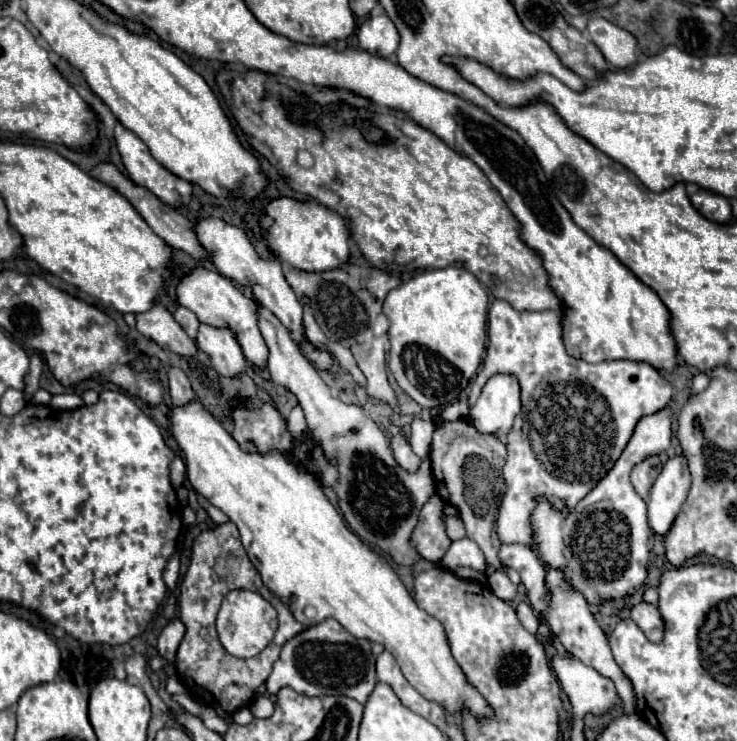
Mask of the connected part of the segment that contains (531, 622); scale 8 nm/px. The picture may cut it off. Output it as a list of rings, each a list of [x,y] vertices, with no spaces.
[[[521,602],[515,610],[517,610],[519,622],[521,622],[531,634],[537,634],[537,630],[539,630],[539,620],[537,620],[537,616],[533,614],[533,608],[531,608],[527,602]]]

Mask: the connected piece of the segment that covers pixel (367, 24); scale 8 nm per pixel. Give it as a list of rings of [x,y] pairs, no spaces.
[[[387,14],[367,18],[361,24],[361,28],[357,32],[357,38],[359,38],[359,46],[363,50],[379,54],[383,58],[393,56],[397,52],[399,40],[401,40],[395,24],[389,20]]]

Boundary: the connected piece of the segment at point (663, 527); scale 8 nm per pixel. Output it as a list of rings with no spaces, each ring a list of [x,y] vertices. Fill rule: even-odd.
[[[675,454],[663,464],[663,470],[657,476],[647,500],[649,524],[655,534],[665,534],[671,528],[689,492],[689,486],[691,472],[687,458],[683,454]]]

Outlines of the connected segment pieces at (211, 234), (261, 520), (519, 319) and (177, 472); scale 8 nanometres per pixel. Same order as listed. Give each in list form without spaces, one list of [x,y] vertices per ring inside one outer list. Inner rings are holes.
[[[219,218],[193,220],[193,230],[197,232],[199,244],[205,248],[207,256],[211,258],[211,262],[219,270],[219,274],[223,274],[225,278],[229,278],[241,286],[251,286],[251,290],[255,292],[255,298],[265,308],[269,308],[285,324],[285,328],[289,328],[295,342],[301,342],[301,338],[303,338],[303,308],[301,308],[301,302],[297,300],[295,292],[287,286],[287,282],[281,274],[281,262],[277,258],[269,258],[269,260],[259,258],[253,244],[249,242],[245,230],[231,226]]]
[[[199,402],[173,408],[171,422],[173,436],[187,464],[187,478],[191,486],[215,508],[225,512],[229,520],[239,528],[243,548],[251,564],[261,574],[263,584],[283,604],[289,606],[297,622],[313,626],[325,618],[335,618],[355,638],[377,642],[385,650],[389,650],[399,662],[401,672],[405,674],[409,684],[427,700],[437,702],[445,712],[461,714],[463,710],[469,710],[477,720],[489,720],[495,716],[493,706],[473,684],[469,684],[461,666],[453,658],[443,624],[421,610],[407,592],[401,578],[387,564],[387,560],[381,554],[373,552],[357,534],[347,528],[347,522],[331,506],[313,474],[287,460],[287,456],[283,456],[281,452],[269,452],[265,456],[241,452],[229,430],[209,412],[205,412]]]
[[[495,300],[489,308],[487,356],[469,390],[469,404],[475,404],[491,374],[515,374],[521,384],[521,416],[517,416],[511,432],[507,434],[509,456],[503,468],[507,492],[499,506],[497,536],[503,544],[525,544],[531,550],[537,548],[531,530],[531,514],[537,508],[539,498],[547,500],[555,510],[573,508],[613,468],[615,460],[627,446],[637,420],[665,408],[673,398],[673,386],[669,380],[647,362],[607,360],[589,364],[569,356],[561,336],[561,316],[563,314],[559,310],[519,312],[509,302]]]
[[[175,454],[175,460],[171,462],[171,484],[173,488],[179,488],[185,480],[185,464],[181,460],[181,456]]]

